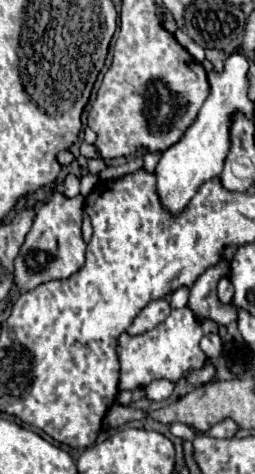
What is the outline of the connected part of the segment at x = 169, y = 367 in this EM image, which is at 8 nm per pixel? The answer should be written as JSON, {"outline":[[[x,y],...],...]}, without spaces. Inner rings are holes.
{"outline":[[[180,308],[180,310],[172,310],[170,316],[160,322],[156,328],[152,330],[146,330],[142,334],[128,334],[128,332],[122,332],[118,336],[118,346],[116,346],[116,352],[118,352],[118,358],[120,358],[120,390],[136,390],[136,388],[146,388],[152,380],[156,378],[166,378],[170,382],[176,382],[180,378],[184,378],[184,374],[192,368],[202,368],[206,364],[206,354],[200,350],[198,342],[204,334],[210,334],[210,332],[216,332],[218,326],[212,324],[212,322],[198,322],[192,312],[188,308]]]}

